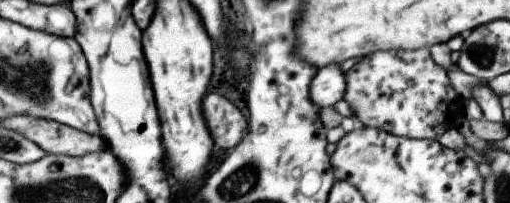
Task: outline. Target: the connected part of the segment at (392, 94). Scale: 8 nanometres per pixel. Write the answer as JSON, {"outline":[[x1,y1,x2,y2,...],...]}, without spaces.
{"outline":[[429,49,406,51,374,51,345,72,346,89,342,100,348,103,357,124,376,128,395,136,410,139,431,139,437,141,447,129,459,129,465,123,462,98,452,89,447,72,436,65]]}

